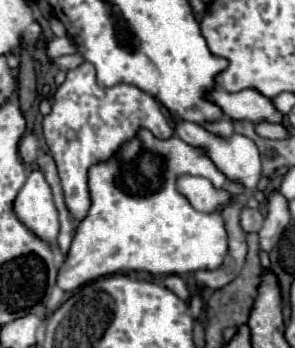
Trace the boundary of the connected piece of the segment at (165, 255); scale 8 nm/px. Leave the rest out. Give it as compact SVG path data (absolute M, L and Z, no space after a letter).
M141 130L135 140L125 144L115 158L97 164L89 172L91 188L91 210L87 218L79 224L71 248L59 268L57 286L63 292L71 292L81 284L95 278L119 274L119 272L149 272L157 274L185 274L197 270L215 270L221 266L227 254L227 232L219 212L203 214L197 212L183 194L177 192L177 176L193 174L209 178L217 188L227 184L227 178L215 168L205 152L185 144L181 138L171 136L169 140L155 138L149 130Z

